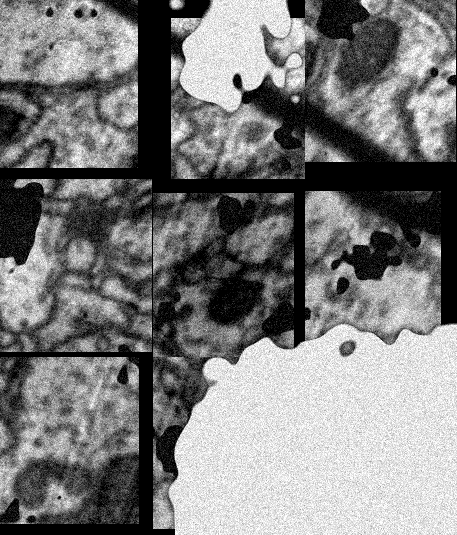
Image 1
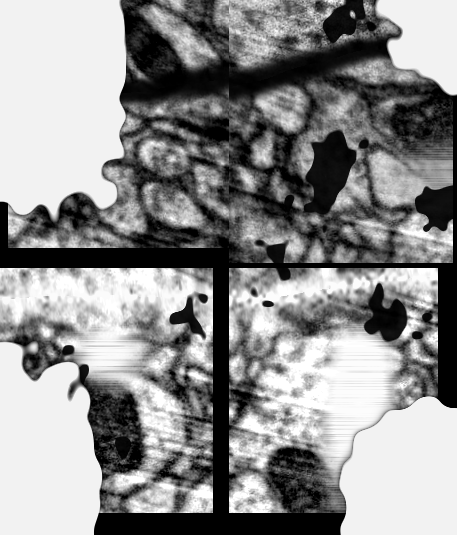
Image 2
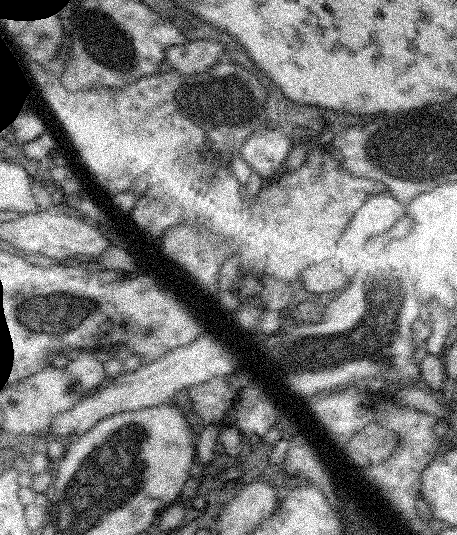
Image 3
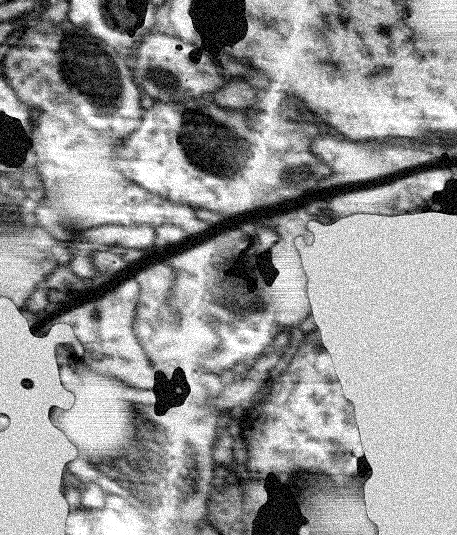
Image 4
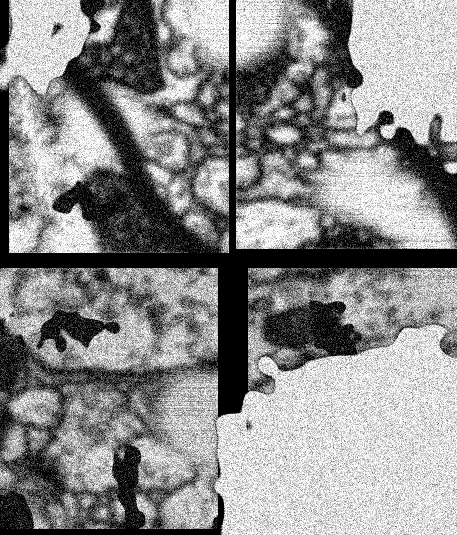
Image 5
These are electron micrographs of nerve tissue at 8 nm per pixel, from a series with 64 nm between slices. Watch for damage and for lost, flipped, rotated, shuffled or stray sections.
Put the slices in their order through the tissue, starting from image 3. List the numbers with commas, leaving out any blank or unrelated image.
3, 5, 2, 1, 4

